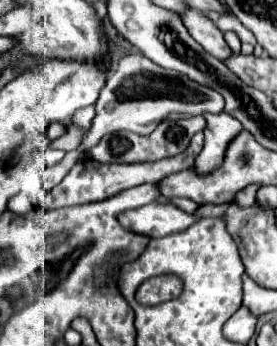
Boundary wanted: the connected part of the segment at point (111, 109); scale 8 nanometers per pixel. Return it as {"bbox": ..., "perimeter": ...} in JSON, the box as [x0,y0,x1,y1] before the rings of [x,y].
{"bbox":[78,53,224,153],"perimeter":[[[128,53],[120,59],[118,69],[106,79],[106,85],[102,87],[100,97],[96,101],[96,117],[88,133],[84,133],[78,151],[88,153],[92,147],[100,143],[104,135],[120,129],[148,135],[164,119],[186,119],[186,117],[202,115],[204,111],[220,113],[222,109],[224,109],[224,99],[214,89],[198,85],[178,71],[170,71],[160,65],[154,65],[144,55]]]}

